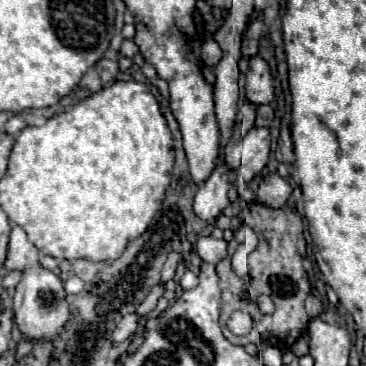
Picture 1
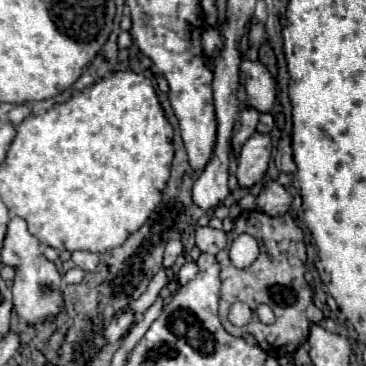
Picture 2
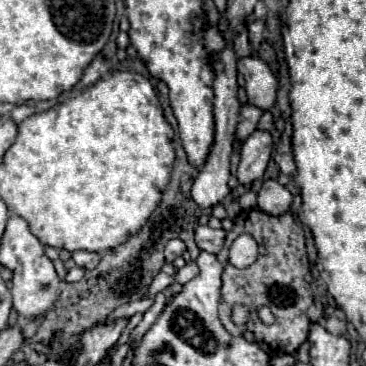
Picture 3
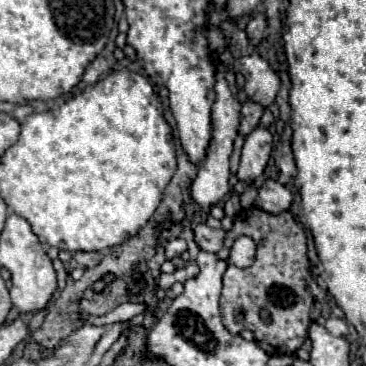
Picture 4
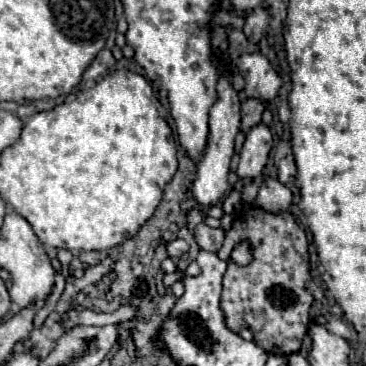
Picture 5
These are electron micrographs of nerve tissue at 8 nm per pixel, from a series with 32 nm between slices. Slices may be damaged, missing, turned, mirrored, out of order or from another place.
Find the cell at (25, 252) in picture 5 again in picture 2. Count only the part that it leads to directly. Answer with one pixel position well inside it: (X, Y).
(37, 289)

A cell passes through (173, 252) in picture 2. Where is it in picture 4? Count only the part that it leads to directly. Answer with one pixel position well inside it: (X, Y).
(178, 246)

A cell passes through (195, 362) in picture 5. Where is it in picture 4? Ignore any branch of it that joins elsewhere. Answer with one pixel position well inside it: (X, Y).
(191, 337)

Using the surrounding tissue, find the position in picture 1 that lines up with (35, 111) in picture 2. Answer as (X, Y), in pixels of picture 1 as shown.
(35, 120)

